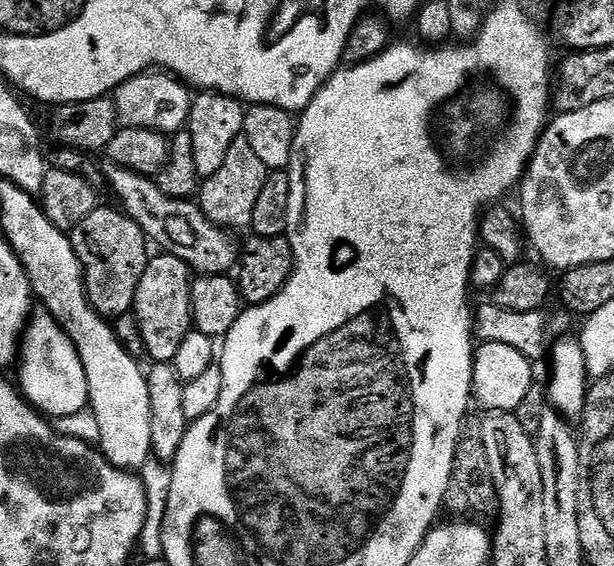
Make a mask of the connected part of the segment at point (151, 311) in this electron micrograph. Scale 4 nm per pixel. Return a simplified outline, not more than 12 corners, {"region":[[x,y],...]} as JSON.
{"region":[[151,257],[133,314],[155,363],[173,363],[192,329],[192,271]]}

